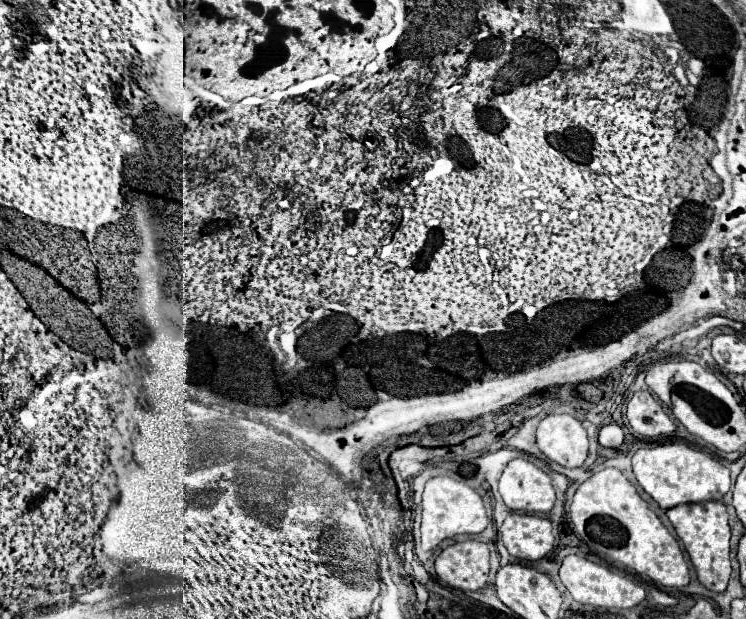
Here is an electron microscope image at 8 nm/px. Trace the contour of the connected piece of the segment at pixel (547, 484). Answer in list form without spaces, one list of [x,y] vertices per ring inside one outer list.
[[[516,458],[504,468],[500,496],[510,510],[528,514],[548,512],[556,500],[550,476],[524,458]]]

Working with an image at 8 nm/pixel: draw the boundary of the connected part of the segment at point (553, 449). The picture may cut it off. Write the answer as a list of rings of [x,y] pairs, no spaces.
[[[552,414],[538,424],[538,448],[566,468],[578,468],[588,456],[588,436],[580,420],[570,414]]]

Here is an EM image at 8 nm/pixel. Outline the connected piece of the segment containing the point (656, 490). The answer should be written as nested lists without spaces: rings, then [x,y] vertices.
[[[682,440],[636,450],[636,454],[632,456],[632,468],[644,492],[648,492],[664,510],[688,502],[720,500],[730,490],[730,470],[716,456],[704,450],[690,448]]]

